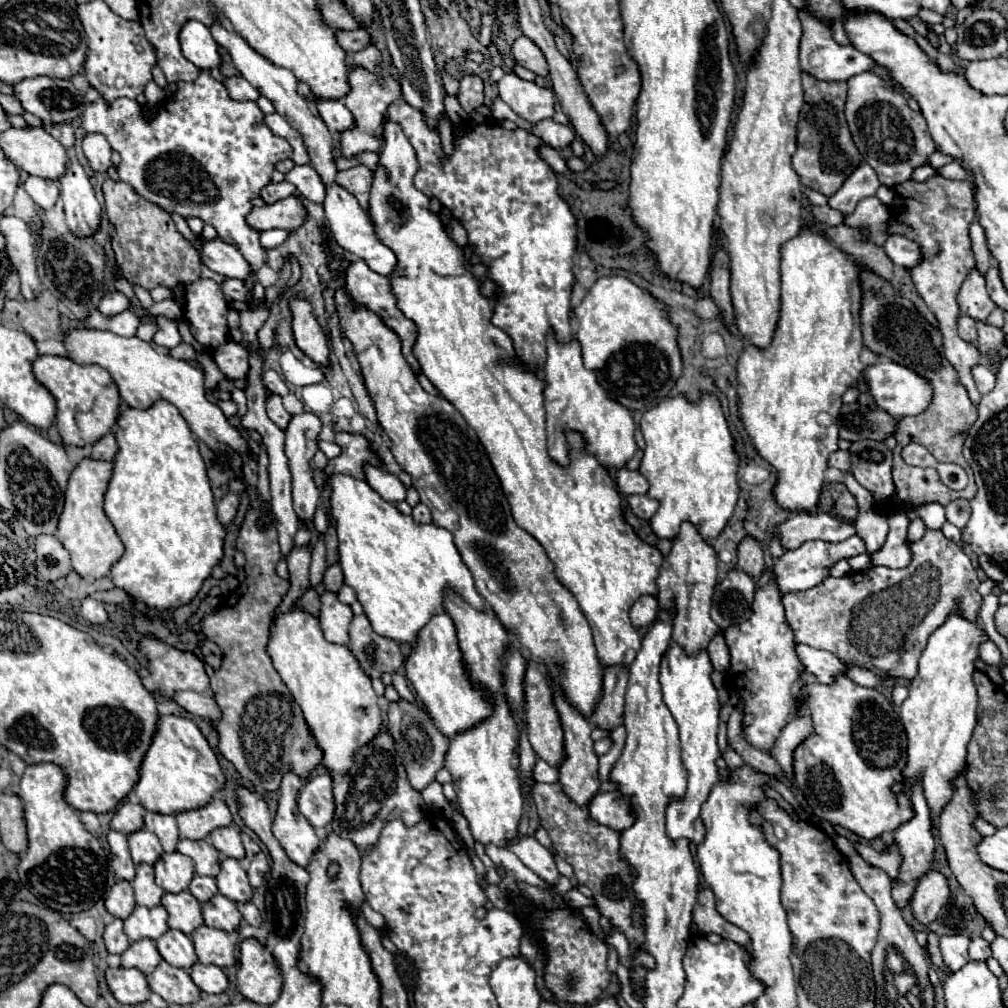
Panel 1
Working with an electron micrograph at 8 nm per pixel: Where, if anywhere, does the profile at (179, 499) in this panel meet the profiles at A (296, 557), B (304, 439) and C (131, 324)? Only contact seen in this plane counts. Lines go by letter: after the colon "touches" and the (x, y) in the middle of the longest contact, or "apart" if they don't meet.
A: apart
B: apart
C: apart

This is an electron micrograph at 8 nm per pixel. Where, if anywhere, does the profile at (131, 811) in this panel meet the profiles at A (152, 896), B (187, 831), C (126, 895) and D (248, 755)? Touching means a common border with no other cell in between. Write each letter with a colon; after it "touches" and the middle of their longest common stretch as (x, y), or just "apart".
A: apart
B: apart
C: apart
D: apart

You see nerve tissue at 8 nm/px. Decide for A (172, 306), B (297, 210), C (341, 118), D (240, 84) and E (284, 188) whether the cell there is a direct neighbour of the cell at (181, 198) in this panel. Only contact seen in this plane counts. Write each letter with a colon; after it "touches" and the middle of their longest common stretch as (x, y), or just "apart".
A: apart
B: touches (249, 224)
C: apart
D: touches (236, 99)
E: touches (263, 187)

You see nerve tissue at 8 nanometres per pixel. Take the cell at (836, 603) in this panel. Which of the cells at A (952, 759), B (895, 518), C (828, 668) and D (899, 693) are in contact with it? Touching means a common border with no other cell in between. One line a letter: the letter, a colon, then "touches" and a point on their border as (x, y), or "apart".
A: touches (926, 645)
B: touches (898, 568)
C: touches (824, 649)
D: touches (901, 679)

